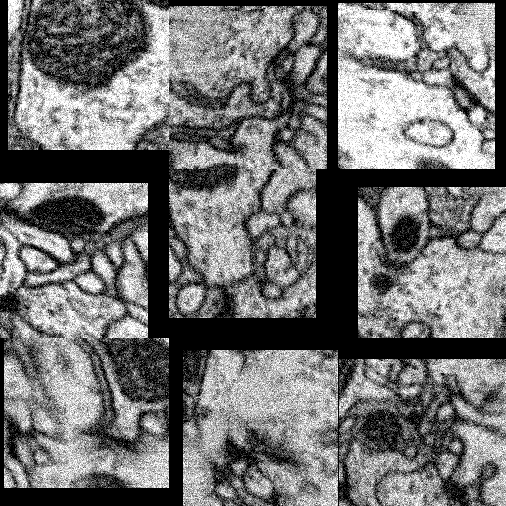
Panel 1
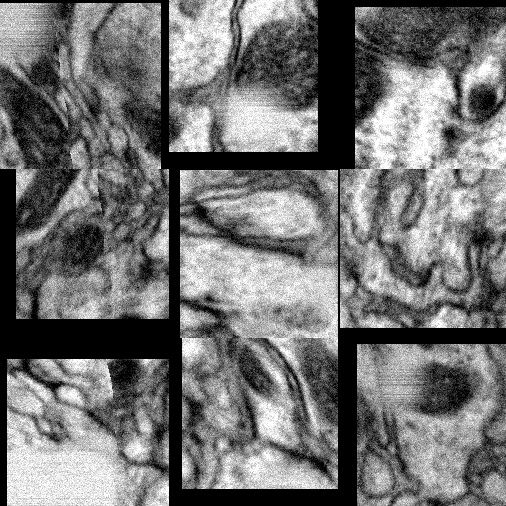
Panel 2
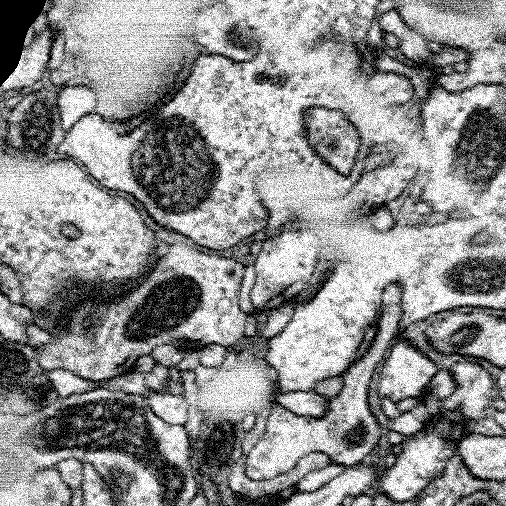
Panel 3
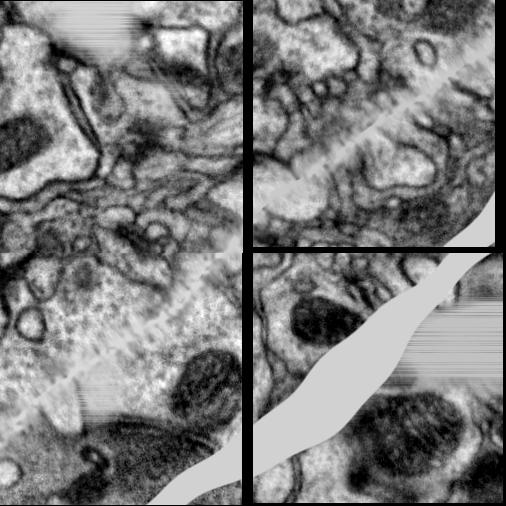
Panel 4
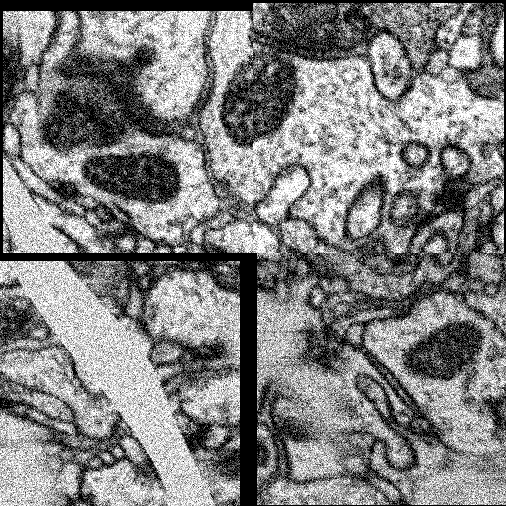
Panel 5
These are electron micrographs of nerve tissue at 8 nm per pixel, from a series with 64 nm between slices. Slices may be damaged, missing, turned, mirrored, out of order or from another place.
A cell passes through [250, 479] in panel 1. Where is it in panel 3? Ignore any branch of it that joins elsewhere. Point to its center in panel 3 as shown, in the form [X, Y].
[166, 355]

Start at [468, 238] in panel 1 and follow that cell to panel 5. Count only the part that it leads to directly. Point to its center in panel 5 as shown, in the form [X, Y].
[439, 61]

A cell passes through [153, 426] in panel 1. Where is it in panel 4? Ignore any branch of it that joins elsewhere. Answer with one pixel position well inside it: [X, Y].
[141, 69]

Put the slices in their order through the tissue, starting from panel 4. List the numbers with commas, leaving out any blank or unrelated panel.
4, 5, 3, 2, 1

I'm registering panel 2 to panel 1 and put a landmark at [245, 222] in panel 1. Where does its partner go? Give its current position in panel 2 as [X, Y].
[464, 448]

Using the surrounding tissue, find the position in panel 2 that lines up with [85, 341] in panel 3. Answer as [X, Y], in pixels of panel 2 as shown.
[104, 66]

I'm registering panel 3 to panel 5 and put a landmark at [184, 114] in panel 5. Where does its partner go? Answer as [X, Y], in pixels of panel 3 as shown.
[141, 238]

